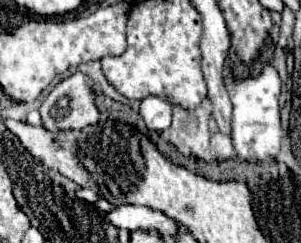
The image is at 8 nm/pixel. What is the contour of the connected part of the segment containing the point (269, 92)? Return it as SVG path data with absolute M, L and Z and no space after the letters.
M266 65L262 73L256 79L244 79L234 81L228 75L228 69L224 69L226 77L226 89L234 105L232 115L232 143L236 153L250 161L250 159L274 159L280 151L280 139L282 139L282 127L280 127L280 77L272 65Z

